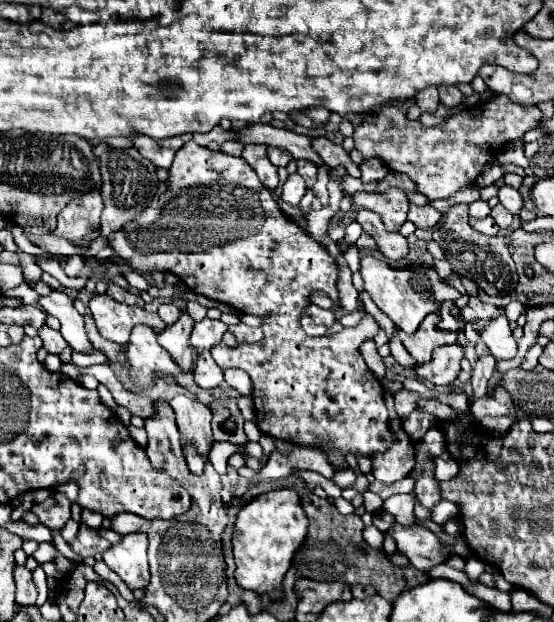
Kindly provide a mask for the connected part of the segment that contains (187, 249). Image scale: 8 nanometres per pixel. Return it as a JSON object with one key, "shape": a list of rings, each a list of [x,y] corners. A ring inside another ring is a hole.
{"shape":[[[189,140],[175,154],[173,166],[169,168],[167,188],[163,194],[159,194],[155,208],[151,204],[139,216],[139,220],[133,220],[133,224],[127,224],[121,232],[115,232],[109,244],[117,250],[119,258],[123,258],[141,274],[153,274],[155,270],[173,272],[191,292],[215,302],[225,302],[243,314],[257,314],[265,318],[265,336],[261,342],[237,343],[234,348],[230,348],[222,340],[210,350],[221,370],[243,368],[251,376],[253,402],[257,412],[255,420],[263,434],[297,446],[321,448],[323,452],[337,450],[335,454],[329,454],[329,462],[341,468],[347,466],[343,460],[343,454],[347,452],[361,452],[371,456],[389,448],[393,436],[389,432],[389,414],[383,402],[383,388],[359,354],[359,344],[365,338],[373,338],[379,330],[379,324],[369,314],[365,314],[357,328],[345,328],[345,336],[349,336],[347,340],[351,342],[339,342],[339,334],[309,337],[301,330],[301,312],[311,304],[311,296],[315,292],[325,292],[331,300],[339,299],[335,286],[339,266],[317,240],[313,240],[303,228],[299,228],[279,210],[271,192],[263,188],[257,174],[243,158],[235,158],[225,152],[213,152],[205,146],[199,146],[195,140]],[[175,230],[205,232],[199,236],[199,244],[195,244],[195,240],[181,240],[181,248],[173,248]]]}

